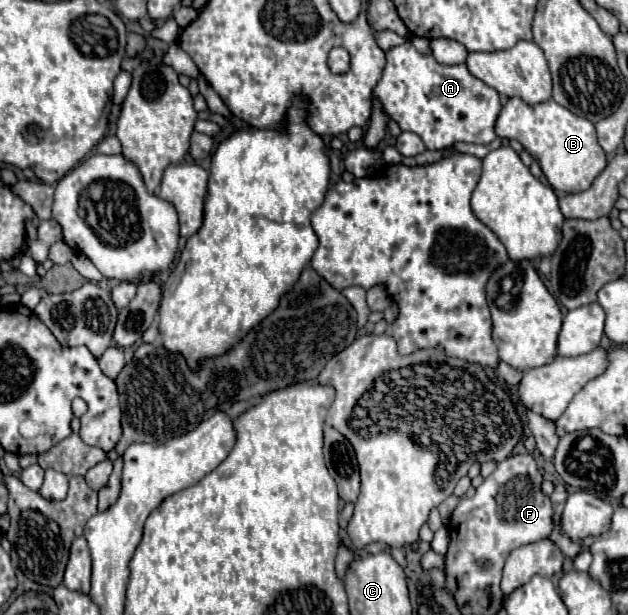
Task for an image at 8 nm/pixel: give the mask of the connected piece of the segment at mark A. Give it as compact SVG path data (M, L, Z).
M412 43L386 51L384 75L372 95L402 131L412 131L424 139L426 149L448 149L460 141L488 145L496 139L494 121L502 107L498 91L474 79L464 63L442 65L434 55L420 53Z

